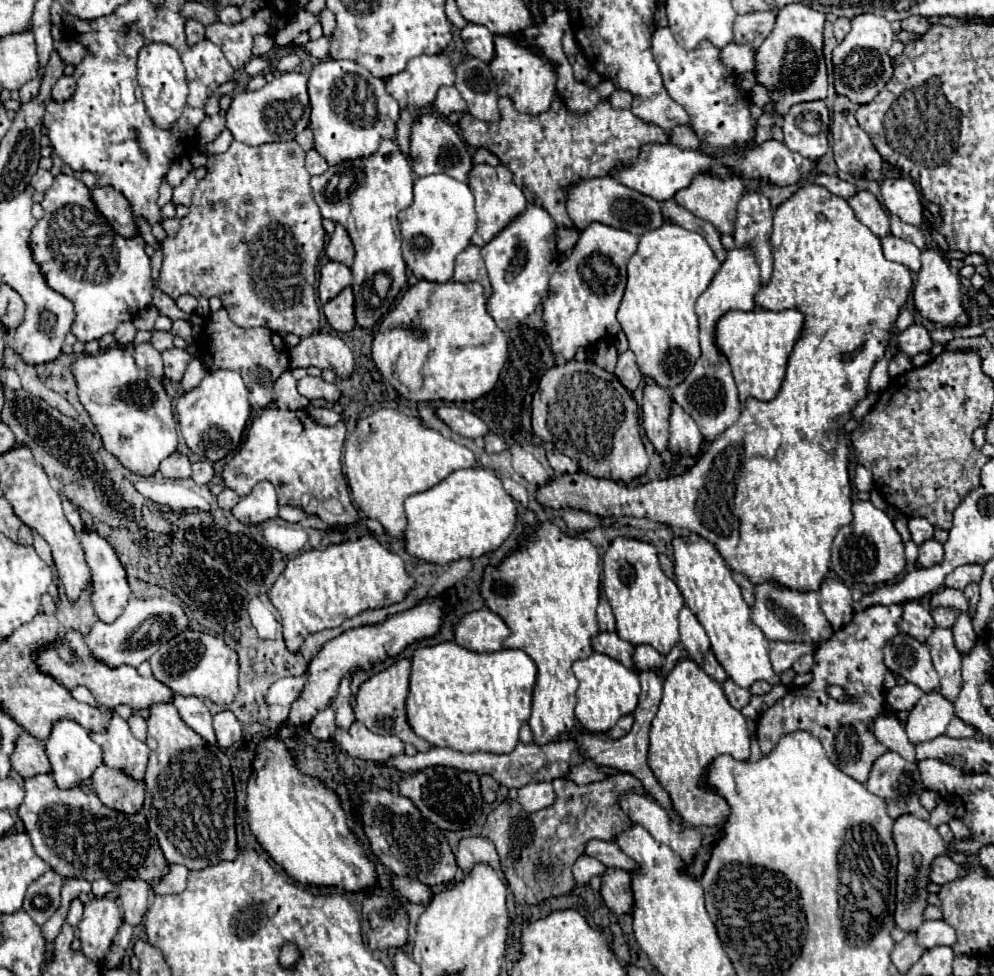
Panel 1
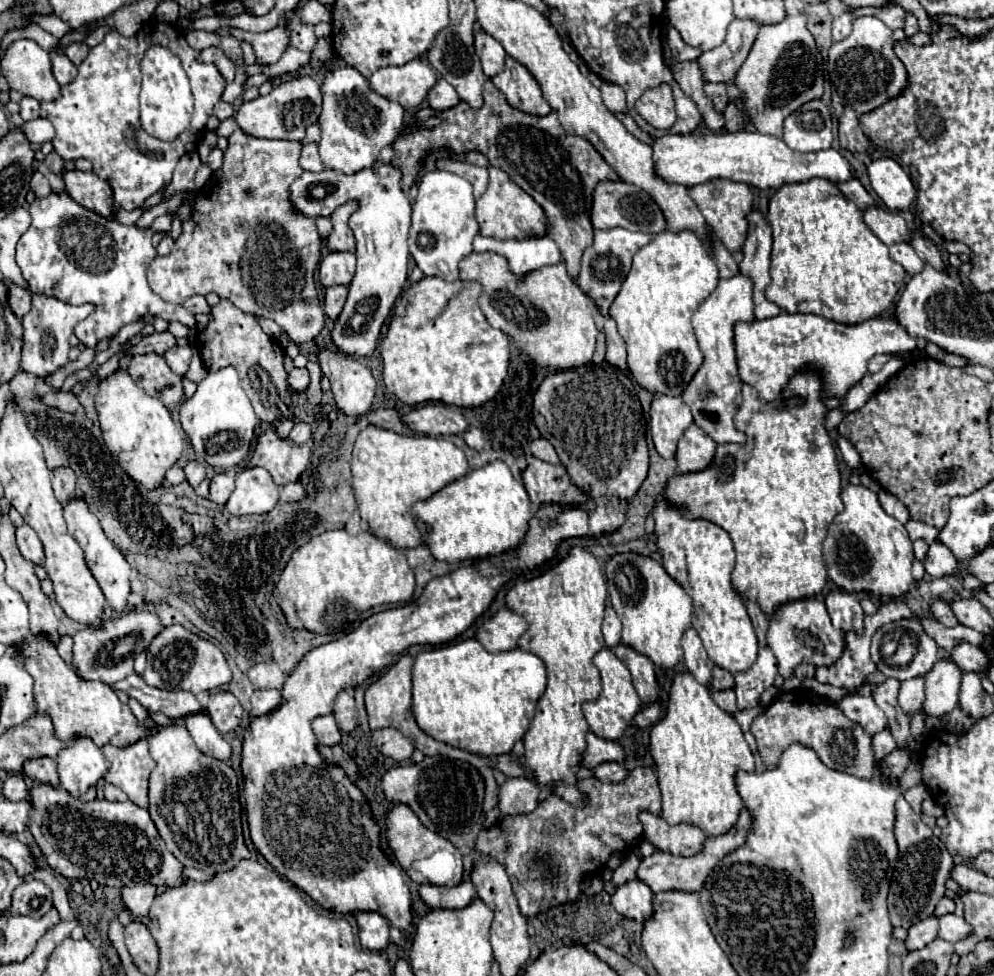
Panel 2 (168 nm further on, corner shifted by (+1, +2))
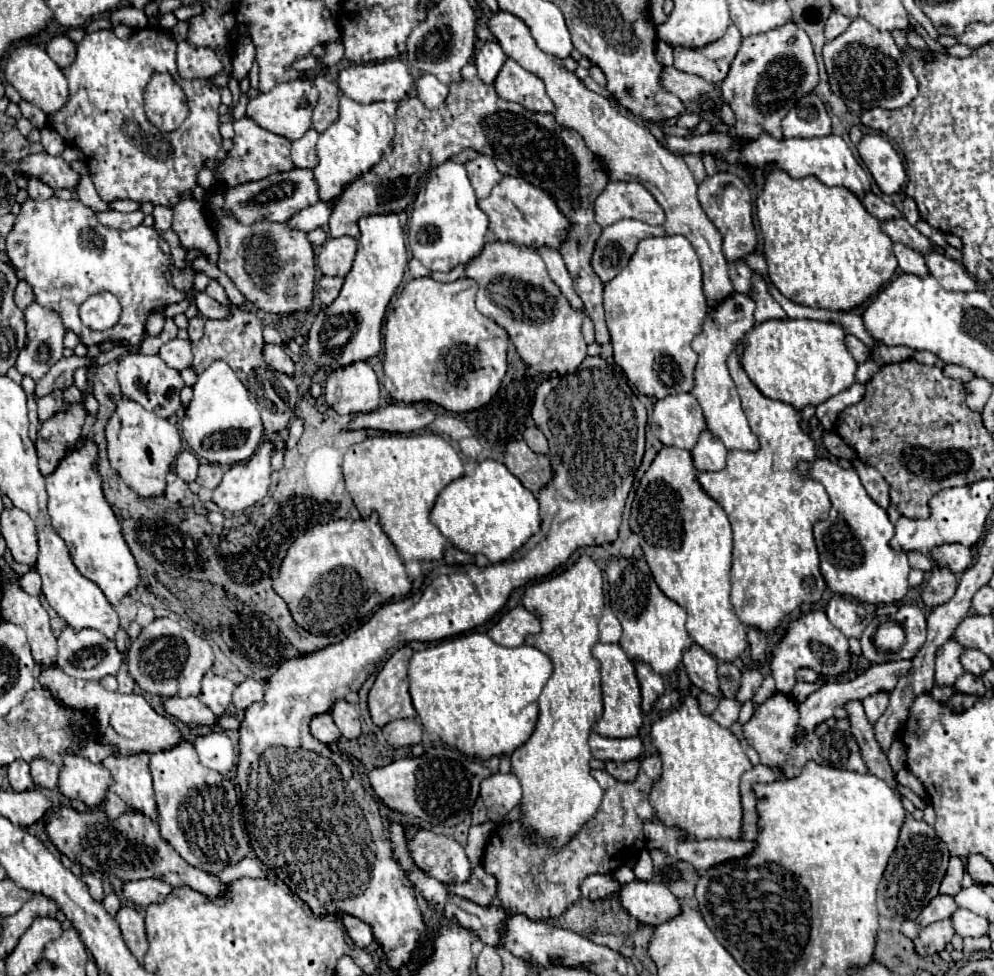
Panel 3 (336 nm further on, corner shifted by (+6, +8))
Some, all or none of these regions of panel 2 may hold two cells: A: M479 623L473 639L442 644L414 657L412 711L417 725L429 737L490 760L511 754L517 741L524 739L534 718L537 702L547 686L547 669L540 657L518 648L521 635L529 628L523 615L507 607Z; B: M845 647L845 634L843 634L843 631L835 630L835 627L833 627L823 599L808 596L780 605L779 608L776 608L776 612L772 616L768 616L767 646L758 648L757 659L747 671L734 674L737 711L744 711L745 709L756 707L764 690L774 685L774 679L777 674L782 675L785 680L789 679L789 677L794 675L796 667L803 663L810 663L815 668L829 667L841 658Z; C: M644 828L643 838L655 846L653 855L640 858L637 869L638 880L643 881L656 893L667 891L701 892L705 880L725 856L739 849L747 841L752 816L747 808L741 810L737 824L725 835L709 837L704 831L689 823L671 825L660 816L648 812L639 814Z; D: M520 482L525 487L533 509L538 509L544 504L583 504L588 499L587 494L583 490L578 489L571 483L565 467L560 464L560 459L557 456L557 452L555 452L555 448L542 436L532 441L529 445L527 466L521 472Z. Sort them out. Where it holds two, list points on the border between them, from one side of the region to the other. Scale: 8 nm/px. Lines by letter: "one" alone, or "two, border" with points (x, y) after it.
A: two, border (474, 638), (491, 652), (517, 648)
B: two, border (767, 645), (776, 659), (778, 673)
C: two, border (708, 836), (704, 840), (702, 849), (690, 856), (656, 850)
D: two, border (529, 455), (531, 454), (546, 462), (559, 464)

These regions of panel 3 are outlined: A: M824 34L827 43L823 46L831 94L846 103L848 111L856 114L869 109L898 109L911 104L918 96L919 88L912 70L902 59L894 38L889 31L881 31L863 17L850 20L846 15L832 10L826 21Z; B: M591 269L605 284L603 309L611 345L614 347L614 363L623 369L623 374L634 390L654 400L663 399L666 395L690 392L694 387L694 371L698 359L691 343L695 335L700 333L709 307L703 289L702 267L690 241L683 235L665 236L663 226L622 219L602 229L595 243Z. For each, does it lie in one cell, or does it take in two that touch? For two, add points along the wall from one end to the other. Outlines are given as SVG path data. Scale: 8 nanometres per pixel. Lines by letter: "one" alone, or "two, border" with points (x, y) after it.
A: two, border (851, 20), (842, 32), (827, 41)
B: two, border (664, 236), (644, 238), (636, 246), (626, 264), (605, 284)

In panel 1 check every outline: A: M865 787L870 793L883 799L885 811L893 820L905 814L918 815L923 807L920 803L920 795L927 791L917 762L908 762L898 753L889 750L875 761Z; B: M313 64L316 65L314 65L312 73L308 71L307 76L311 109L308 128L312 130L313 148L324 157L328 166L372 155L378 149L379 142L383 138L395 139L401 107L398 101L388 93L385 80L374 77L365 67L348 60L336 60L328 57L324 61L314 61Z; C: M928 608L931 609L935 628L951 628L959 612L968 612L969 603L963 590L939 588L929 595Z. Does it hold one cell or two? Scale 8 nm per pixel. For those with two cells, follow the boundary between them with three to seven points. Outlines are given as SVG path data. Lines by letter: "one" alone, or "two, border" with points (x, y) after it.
A: one
B: one
C: two, border (931, 609), (938, 606), (950, 606), (959, 611)

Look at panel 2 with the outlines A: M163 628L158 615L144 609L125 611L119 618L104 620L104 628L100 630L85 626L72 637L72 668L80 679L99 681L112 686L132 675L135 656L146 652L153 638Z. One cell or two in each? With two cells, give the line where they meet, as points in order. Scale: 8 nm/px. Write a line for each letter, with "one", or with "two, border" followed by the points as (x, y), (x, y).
A: one

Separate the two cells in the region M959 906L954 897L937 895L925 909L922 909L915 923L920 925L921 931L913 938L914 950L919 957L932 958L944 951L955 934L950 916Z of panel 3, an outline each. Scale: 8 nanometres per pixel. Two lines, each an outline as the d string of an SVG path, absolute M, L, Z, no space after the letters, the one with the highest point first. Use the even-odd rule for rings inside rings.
M937 895L925 909L922 909L918 917L915 918L915 923L920 925L920 928L927 925L942 921L942 919L950 918L959 906L956 904L954 897L948 895Z
M942 919L936 923L921 928L916 938L913 938L914 950L919 957L932 958L944 951L955 934L951 919Z

